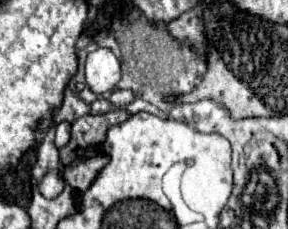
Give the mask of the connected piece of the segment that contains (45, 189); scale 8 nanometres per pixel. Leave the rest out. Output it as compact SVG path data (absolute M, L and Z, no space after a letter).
M48 172L40 182L40 194L48 200L56 198L62 192L62 188L64 188L64 180L60 174L54 174L54 172Z

